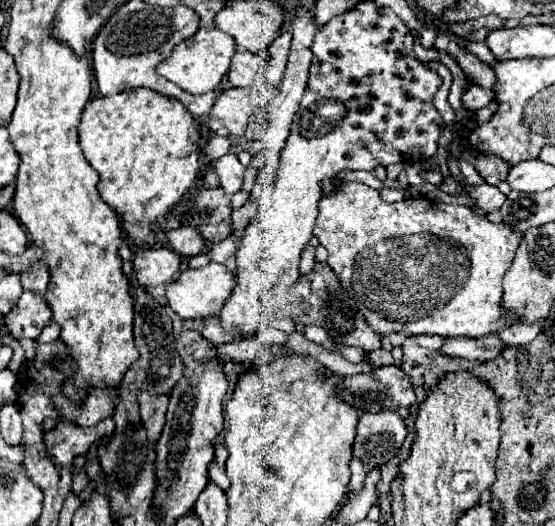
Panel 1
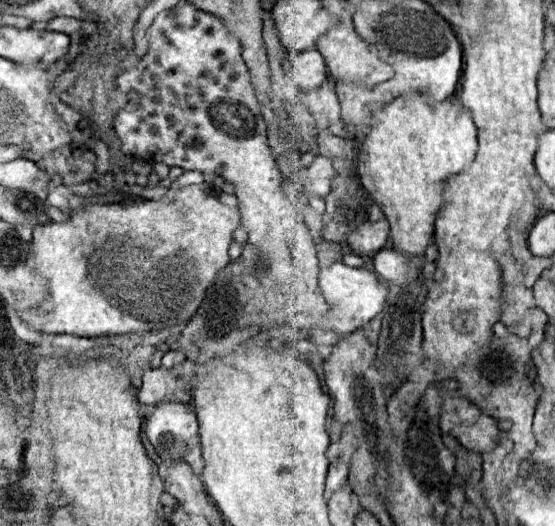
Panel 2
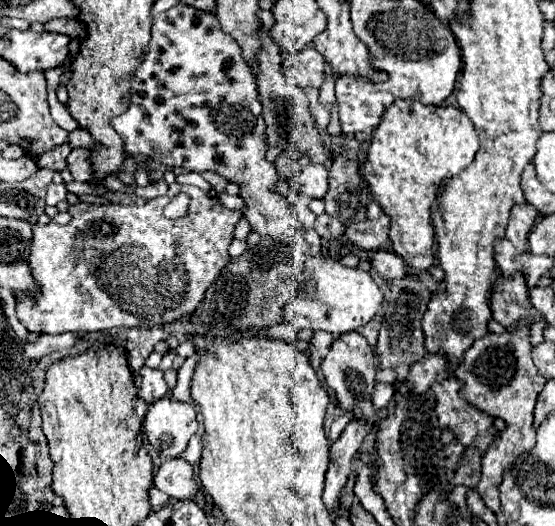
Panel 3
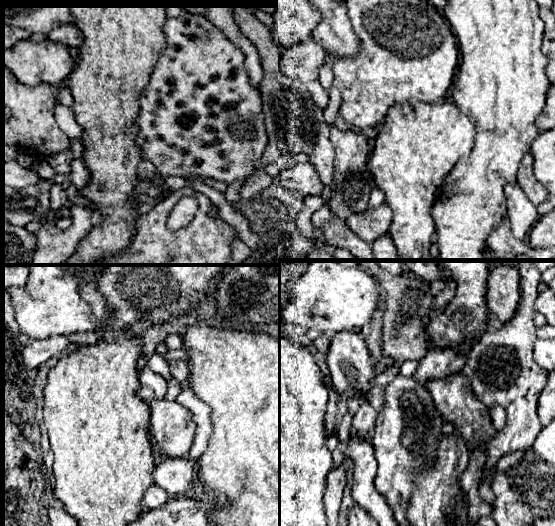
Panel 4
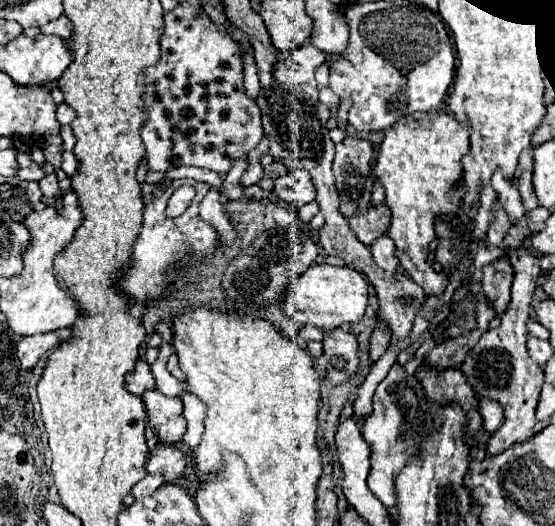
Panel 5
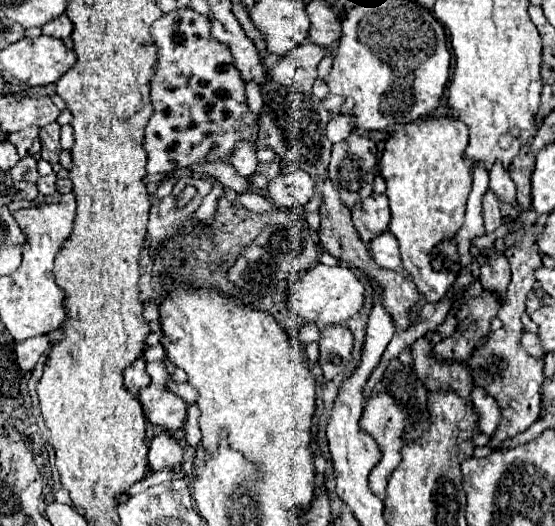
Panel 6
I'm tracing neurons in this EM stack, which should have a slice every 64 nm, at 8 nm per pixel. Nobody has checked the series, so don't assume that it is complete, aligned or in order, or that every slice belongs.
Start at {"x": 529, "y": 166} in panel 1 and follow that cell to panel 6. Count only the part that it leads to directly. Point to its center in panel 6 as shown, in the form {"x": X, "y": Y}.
{"x": 2, "y": 153}

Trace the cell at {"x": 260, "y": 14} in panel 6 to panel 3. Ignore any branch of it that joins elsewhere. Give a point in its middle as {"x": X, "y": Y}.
{"x": 297, "y": 22}

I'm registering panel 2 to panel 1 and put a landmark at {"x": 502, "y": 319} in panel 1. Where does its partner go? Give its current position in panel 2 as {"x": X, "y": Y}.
{"x": 52, "y": 319}

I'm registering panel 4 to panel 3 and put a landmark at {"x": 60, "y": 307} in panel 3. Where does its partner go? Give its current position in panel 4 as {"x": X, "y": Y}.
{"x": 64, "y": 311}

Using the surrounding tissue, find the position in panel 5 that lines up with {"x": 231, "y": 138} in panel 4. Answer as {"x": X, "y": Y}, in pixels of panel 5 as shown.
{"x": 226, "y": 130}

